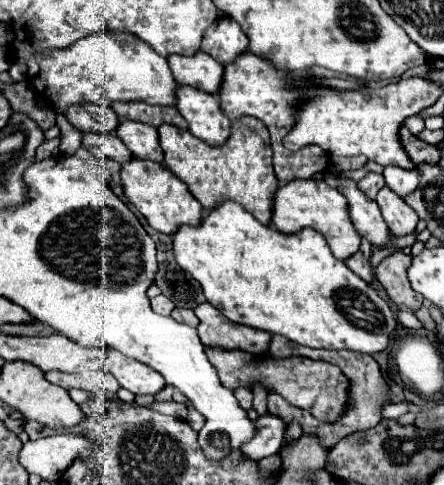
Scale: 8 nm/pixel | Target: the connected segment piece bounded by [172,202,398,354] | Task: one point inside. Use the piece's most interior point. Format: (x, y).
(294, 286)

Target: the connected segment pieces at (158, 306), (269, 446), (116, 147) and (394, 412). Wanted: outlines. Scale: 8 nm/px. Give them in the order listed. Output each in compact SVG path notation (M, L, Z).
M160 294L160 296L152 298L152 310L158 312L158 314L162 314L162 316L170 316L170 312L174 310L174 302L170 298L166 298L166 296Z
M264 414L260 416L256 422L256 434L252 438L252 442L246 442L240 452L244 454L244 458L248 460L262 460L262 458L268 458L272 454L276 454L282 446L282 440L284 440L284 422L272 414Z
M86 132L84 134L84 140L82 140L82 146L92 152L94 156L98 158L104 158L104 160L116 160L120 164L124 162L130 162L132 158L132 152L124 146L124 142L118 138L118 136L104 136L104 134L92 134L92 132Z
M400 402L400 404L384 404L384 408L382 408L382 420L386 420L386 416L392 416L392 420L394 420L394 418L406 414L408 408L410 408L408 402Z

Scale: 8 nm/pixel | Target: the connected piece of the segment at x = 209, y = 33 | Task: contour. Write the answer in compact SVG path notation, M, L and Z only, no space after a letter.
M224 16L206 30L202 50L220 64L228 64L248 50L248 38L234 20Z

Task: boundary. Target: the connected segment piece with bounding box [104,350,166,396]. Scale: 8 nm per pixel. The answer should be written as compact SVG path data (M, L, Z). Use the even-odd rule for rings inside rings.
M108 350L104 366L118 380L118 384L130 390L132 394L152 394L154 396L166 386L164 378L156 370L116 350Z

